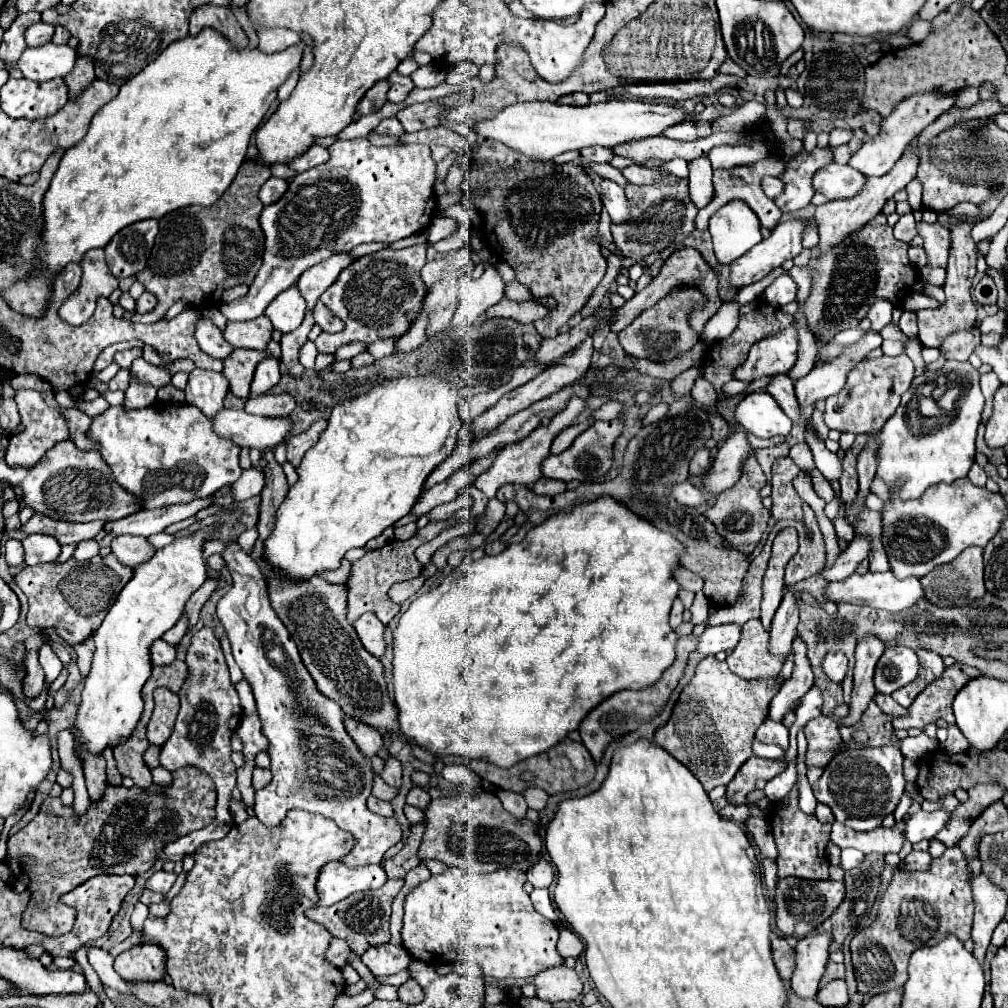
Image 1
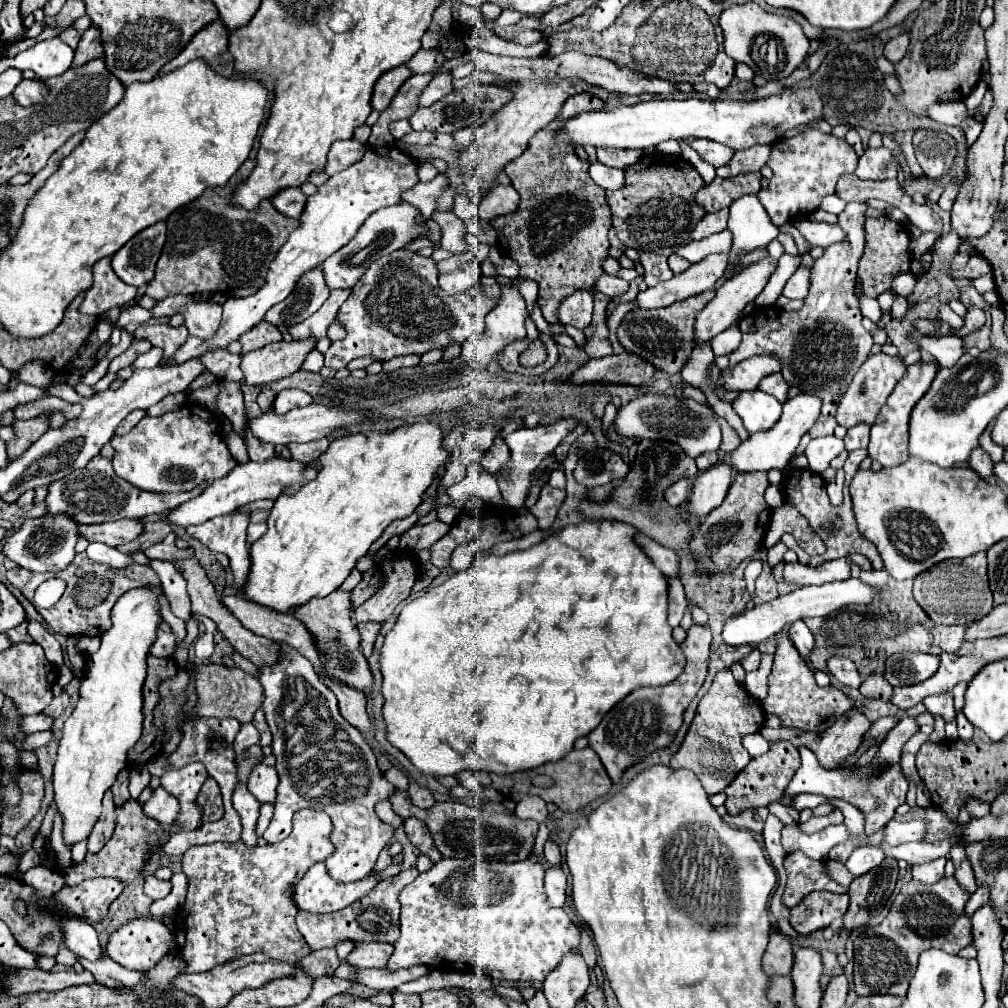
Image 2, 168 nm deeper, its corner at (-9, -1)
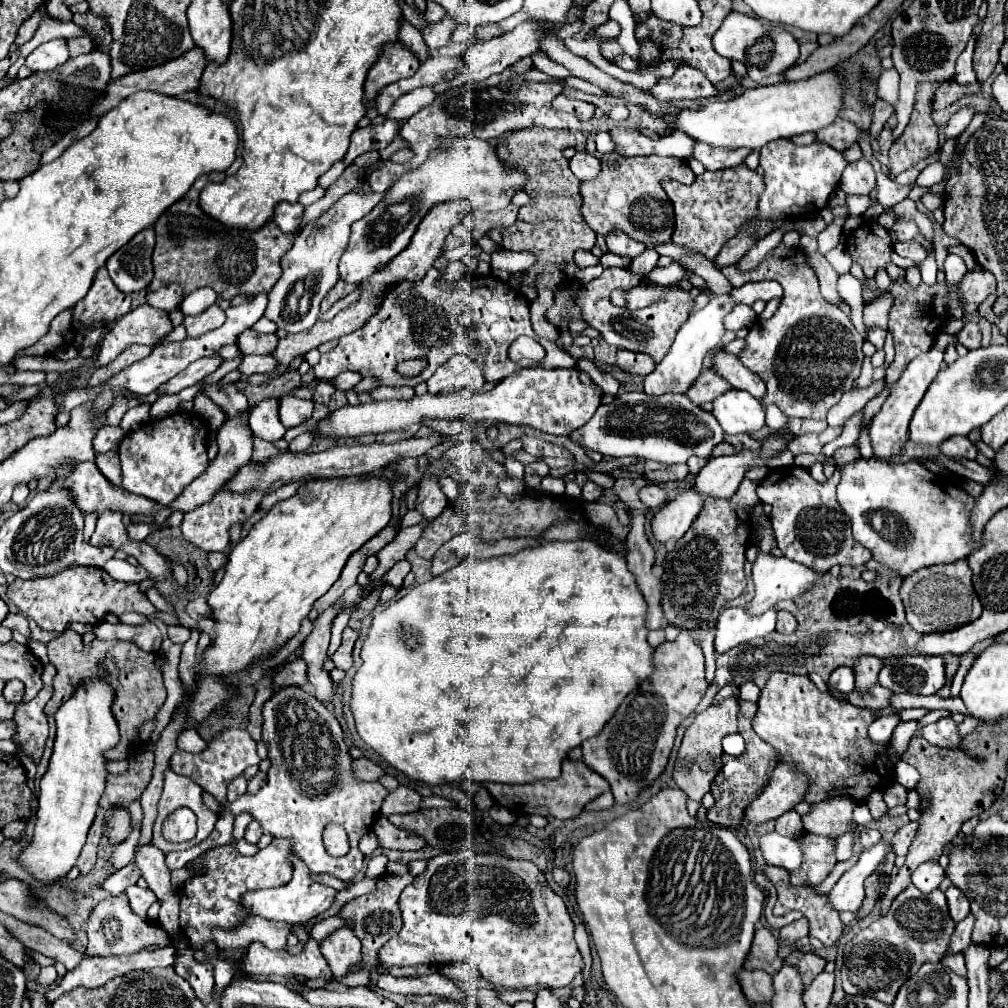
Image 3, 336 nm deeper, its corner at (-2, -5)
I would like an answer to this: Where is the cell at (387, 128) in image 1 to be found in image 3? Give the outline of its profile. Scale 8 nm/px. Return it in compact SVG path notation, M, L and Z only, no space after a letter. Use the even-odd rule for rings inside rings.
M386 118L382 124L372 124L372 126L366 126L366 128L358 128L352 134L350 148L348 148L346 156L342 158L342 162L346 166L350 166L350 164L354 164L354 160L360 154L370 152L370 150L386 148L392 142L392 138L398 134L398 128L400 128L400 124L396 120L390 120L390 118Z

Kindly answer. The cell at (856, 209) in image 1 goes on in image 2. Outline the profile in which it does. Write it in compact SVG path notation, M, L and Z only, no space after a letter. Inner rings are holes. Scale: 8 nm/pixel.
M853 202L839 214L839 226L847 230L847 242L829 246L825 254L815 260L809 278L809 296L803 300L803 308L791 312L769 308L763 310L765 320L761 320L761 310L745 316L739 322L743 342L729 356L731 364L739 364L755 354L771 354L783 362L791 362L791 388L803 394L819 394L823 416L835 416L841 390L849 386L855 370L867 360L873 346L871 334L861 324L859 300L853 292L857 262L865 246L865 210L867 204Z

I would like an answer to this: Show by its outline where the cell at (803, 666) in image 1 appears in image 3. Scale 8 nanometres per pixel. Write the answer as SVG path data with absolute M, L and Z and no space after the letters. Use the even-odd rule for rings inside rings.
M780 610L778 624L776 624L776 632L778 634L794 634L796 632L796 618L790 612Z

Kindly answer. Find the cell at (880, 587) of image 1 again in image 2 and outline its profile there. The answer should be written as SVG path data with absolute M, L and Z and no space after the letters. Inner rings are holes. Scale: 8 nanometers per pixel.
M849 578L843 582L829 582L823 586L797 588L785 596L777 596L771 602L753 606L749 610L743 610L737 616L727 618L725 626L723 626L723 638L725 638L725 644L731 644L731 646L741 646L741 644L751 644L751 642L759 644L763 640L775 638L777 634L783 632L785 626L789 626L795 620L827 616L833 610L839 610L841 606L847 606L847 604L867 604L867 602L871 602L873 592L875 592L875 588L863 584L859 578Z

